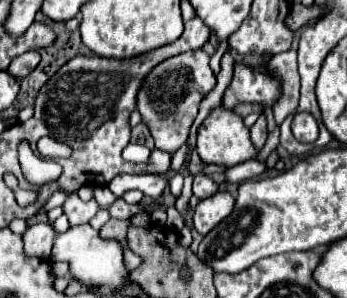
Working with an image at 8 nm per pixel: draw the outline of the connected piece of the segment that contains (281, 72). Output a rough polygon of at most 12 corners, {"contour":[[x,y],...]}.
{"contour":[[297,51],[275,55],[267,67],[283,83],[273,107],[281,125],[299,105]]}

